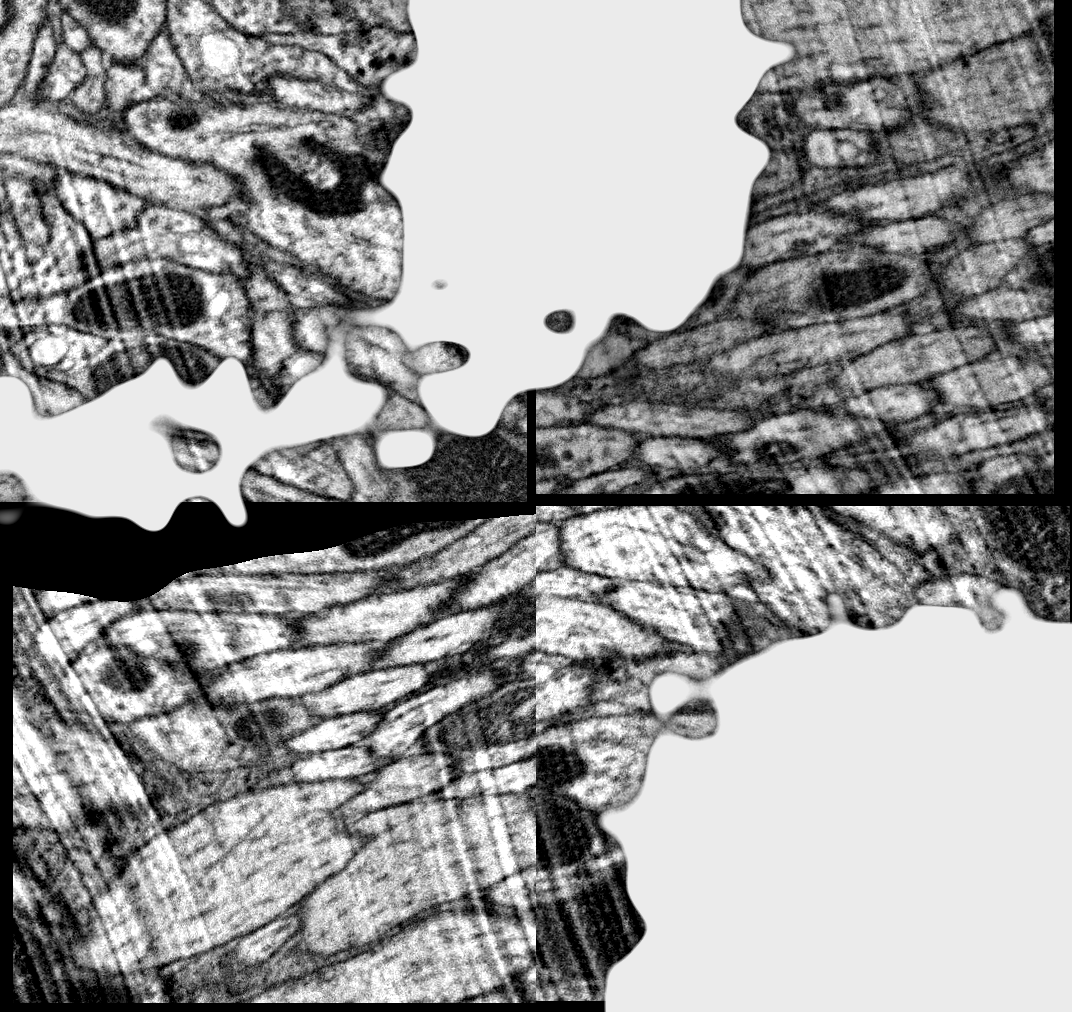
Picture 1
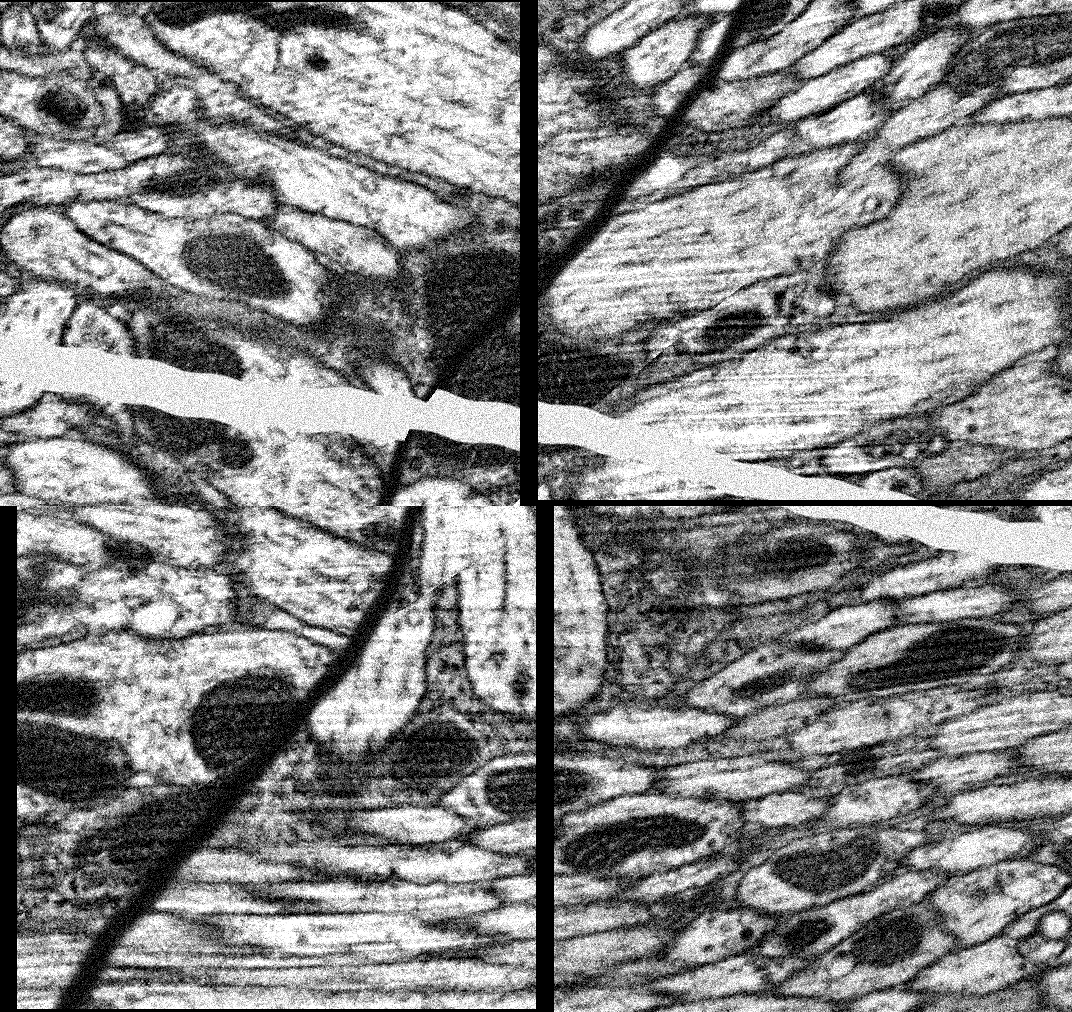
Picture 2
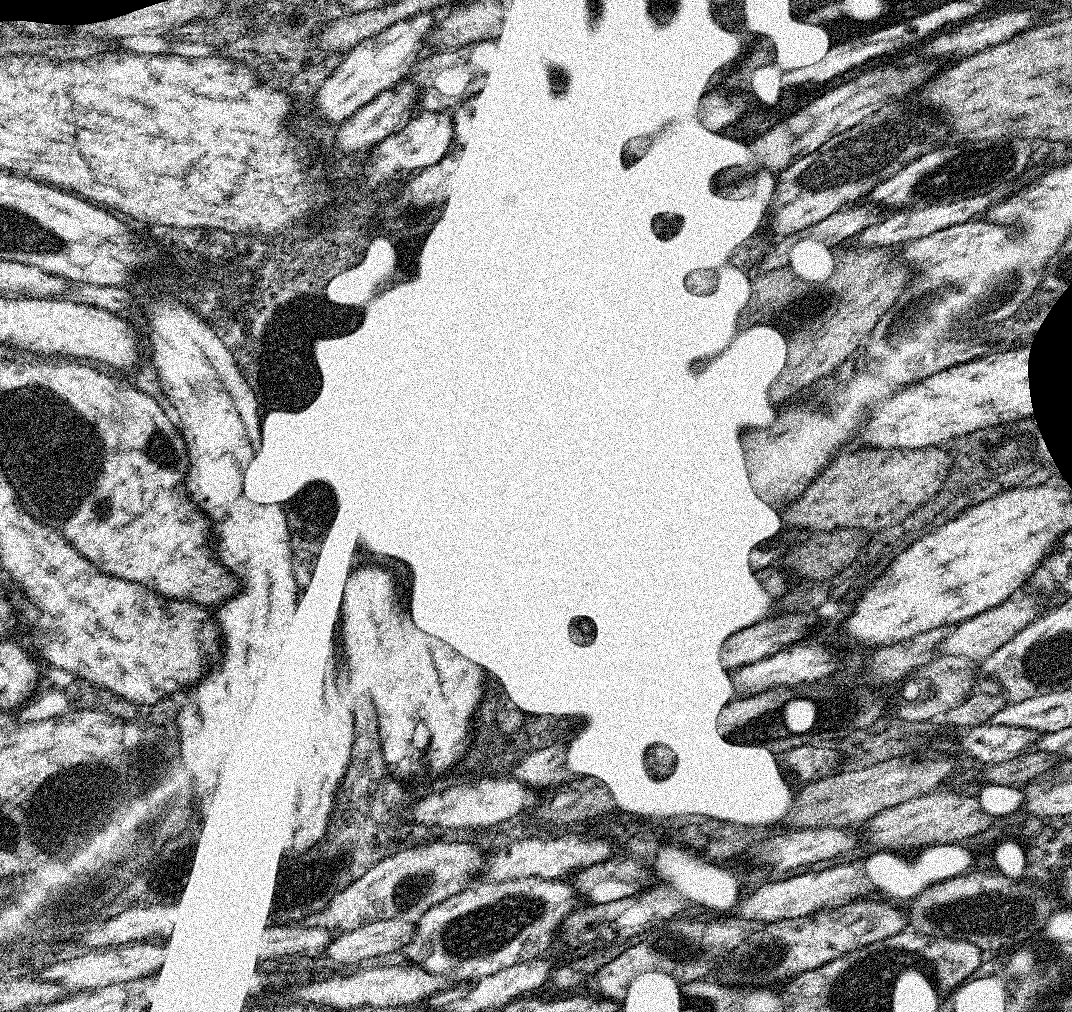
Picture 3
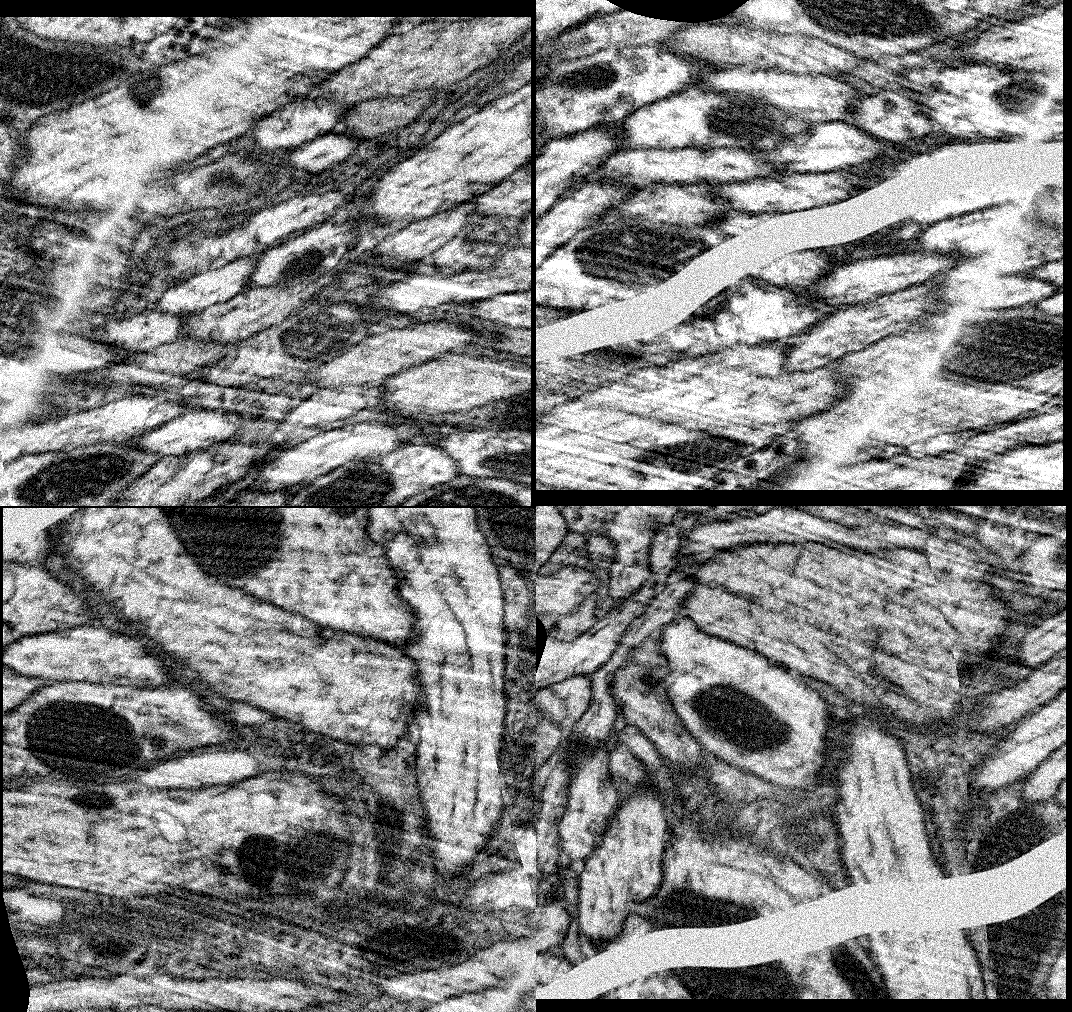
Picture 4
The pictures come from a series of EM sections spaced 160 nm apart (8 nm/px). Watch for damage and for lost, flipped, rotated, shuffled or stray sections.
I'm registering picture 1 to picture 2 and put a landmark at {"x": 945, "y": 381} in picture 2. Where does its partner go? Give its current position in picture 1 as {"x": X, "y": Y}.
{"x": 872, "y": 52}

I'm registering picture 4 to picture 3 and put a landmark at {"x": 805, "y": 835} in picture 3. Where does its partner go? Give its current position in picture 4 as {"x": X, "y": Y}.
{"x": 387, "y": 379}

